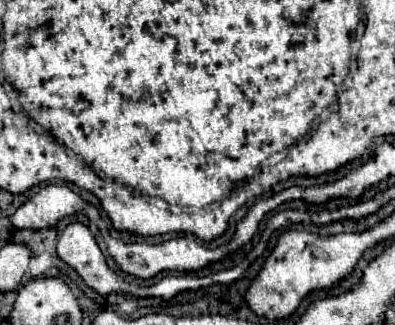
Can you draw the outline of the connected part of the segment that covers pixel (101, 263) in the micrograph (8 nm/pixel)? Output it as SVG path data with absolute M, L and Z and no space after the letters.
M76 221L64 229L58 239L56 253L80 273L88 287L100 295L122 291L122 277L108 267L106 255L100 251L92 231L84 223Z

